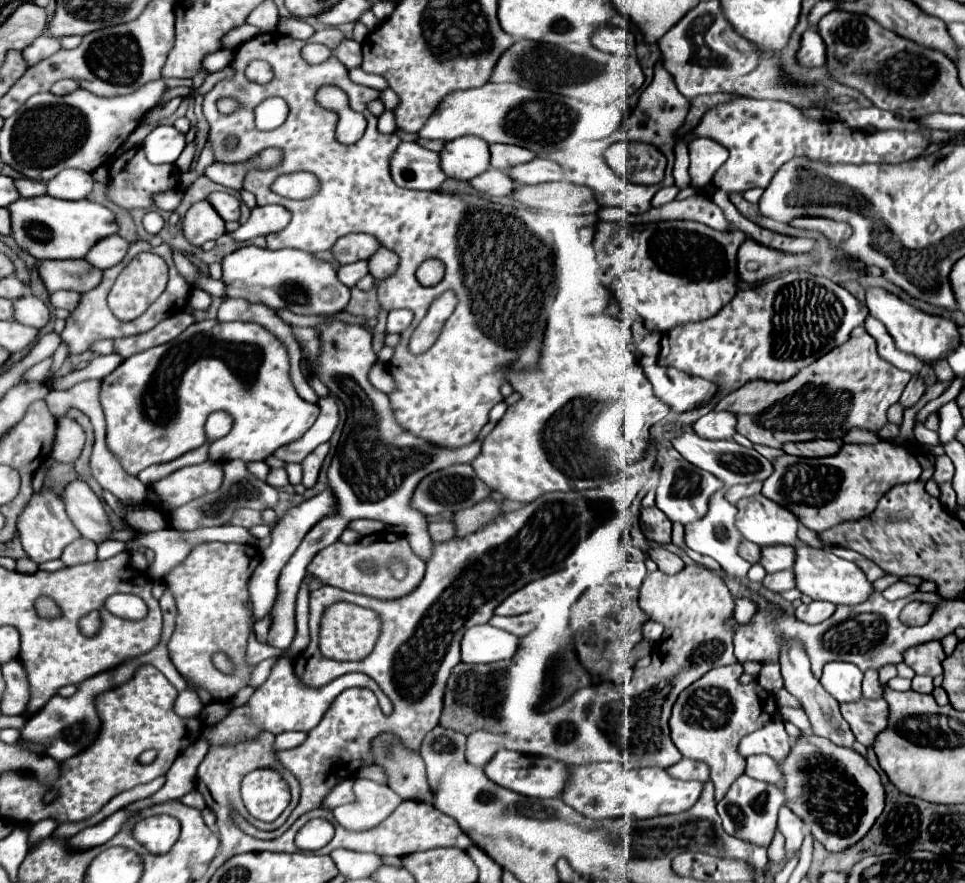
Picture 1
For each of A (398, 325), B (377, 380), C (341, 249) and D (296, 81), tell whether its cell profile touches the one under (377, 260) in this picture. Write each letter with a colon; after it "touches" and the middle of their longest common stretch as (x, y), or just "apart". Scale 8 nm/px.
A: apart
B: apart
C: touches (373, 252)
D: touches (398, 261)

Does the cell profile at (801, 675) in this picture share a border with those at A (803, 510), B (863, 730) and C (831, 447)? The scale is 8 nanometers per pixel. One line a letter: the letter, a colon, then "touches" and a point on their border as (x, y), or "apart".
A: apart
B: touches (846, 722)
C: apart

